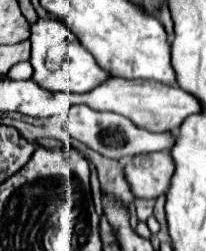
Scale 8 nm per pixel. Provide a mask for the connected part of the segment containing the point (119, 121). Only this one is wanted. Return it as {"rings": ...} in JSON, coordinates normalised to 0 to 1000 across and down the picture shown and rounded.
{"rings":[[[369,418],[350,426],[330,458],[330,530],[427,578],[437,594],[476,602],[505,625],[544,633],[592,633],[592,625],[650,625],[680,610],[728,610],[728,602],[825,602],[854,570],[854,546],[835,530],[738,530],[660,506],[621,466],[563,458],[563,450],[485,450],[447,442],[437,426]]]}

